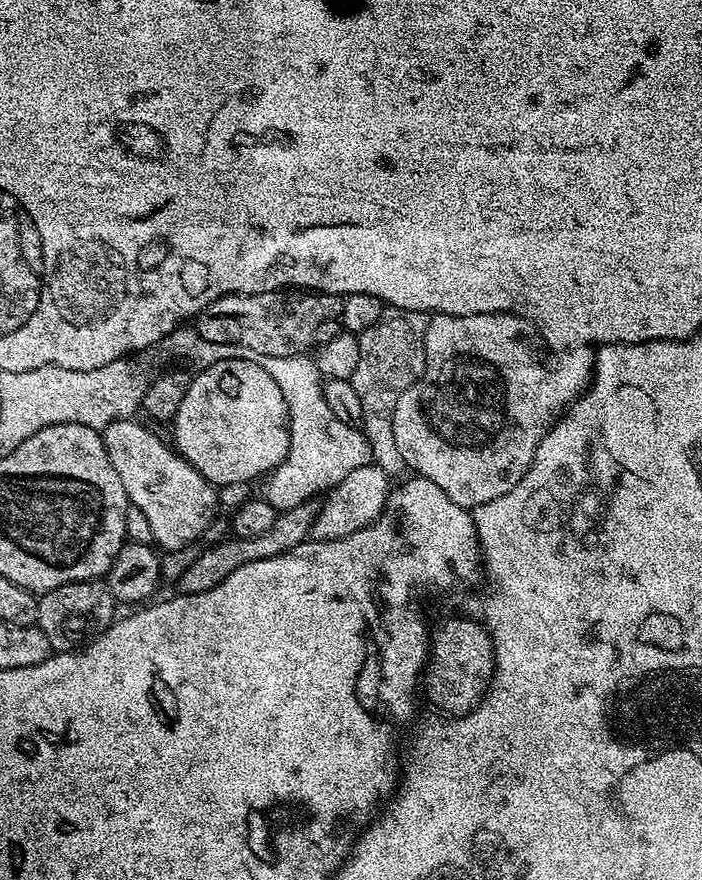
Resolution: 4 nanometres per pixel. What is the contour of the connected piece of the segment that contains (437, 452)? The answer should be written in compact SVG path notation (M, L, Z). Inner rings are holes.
M491 312L490 314L474 314L473 316L441 316L439 314L433 315L429 322L429 328L426 330L425 336L425 370L421 374L420 379L413 382L411 386L402 394L398 400L398 406L395 407L394 411L394 437L397 442L397 448L402 458L404 459L405 465L409 469L413 468L411 471L418 476L425 476L430 482L434 482L434 486L438 486L441 490L446 490L446 494L450 494L450 498L454 502L458 502L460 507L467 508L469 510L477 508L480 504L485 504L490 502L494 498L499 496L505 496L511 488L518 486L518 482L524 477L528 472L528 467L535 461L536 458L536 447L542 442L542 438L546 438L546 434L551 430L553 424L559 421L562 413L567 409L568 405L576 399L577 396L583 396L585 392L588 391L589 384L592 383L592 378L594 375L594 369L596 367L596 358L591 347L585 346L582 348L574 348L571 350L556 350L552 351L546 347L545 341L542 339L541 333L538 331L537 325L533 323L531 319L525 318L523 320L523 315L517 314L516 312Z

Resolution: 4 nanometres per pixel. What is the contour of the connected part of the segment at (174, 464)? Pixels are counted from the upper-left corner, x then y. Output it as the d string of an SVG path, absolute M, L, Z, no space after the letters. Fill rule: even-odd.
M136 418L116 420L102 430L106 454L114 470L118 470L118 478L122 478L129 505L146 514L146 522L154 530L154 541L161 549L196 544L217 515L217 489L197 468L187 464L179 452L169 445L168 449L138 421Z

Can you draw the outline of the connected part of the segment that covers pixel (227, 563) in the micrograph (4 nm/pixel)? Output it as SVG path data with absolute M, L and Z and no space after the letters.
M312 498L300 500L288 510L279 511L274 525L270 526L265 534L260 534L258 537L233 535L231 538L209 543L208 549L205 547L201 550L198 558L194 558L194 562L190 562L190 566L186 566L182 578L176 580L175 591L189 596L190 594L202 594L206 590L214 590L214 586L218 586L218 582L222 582L222 578L230 578L230 574L234 574L234 570L238 570L238 566L246 566L246 562L262 562L262 558L277 557L278 554L285 553L286 550L292 550L294 546L304 543L311 535L313 520L320 511L319 503L315 502L316 500Z

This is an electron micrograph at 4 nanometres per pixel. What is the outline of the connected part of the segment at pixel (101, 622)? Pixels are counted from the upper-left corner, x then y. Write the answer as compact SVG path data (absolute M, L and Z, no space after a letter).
M100 578L57 584L57 588L50 589L44 597L41 595L37 599L35 627L46 634L56 652L74 652L92 643L113 624L118 616L118 602L110 594L107 583Z

